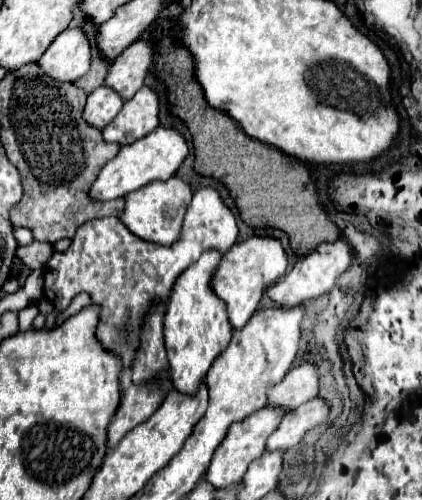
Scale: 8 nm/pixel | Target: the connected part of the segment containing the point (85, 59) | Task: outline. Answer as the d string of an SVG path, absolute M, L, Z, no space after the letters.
M66 28L38 60L44 76L54 82L76 82L90 68L90 42L82 28Z

